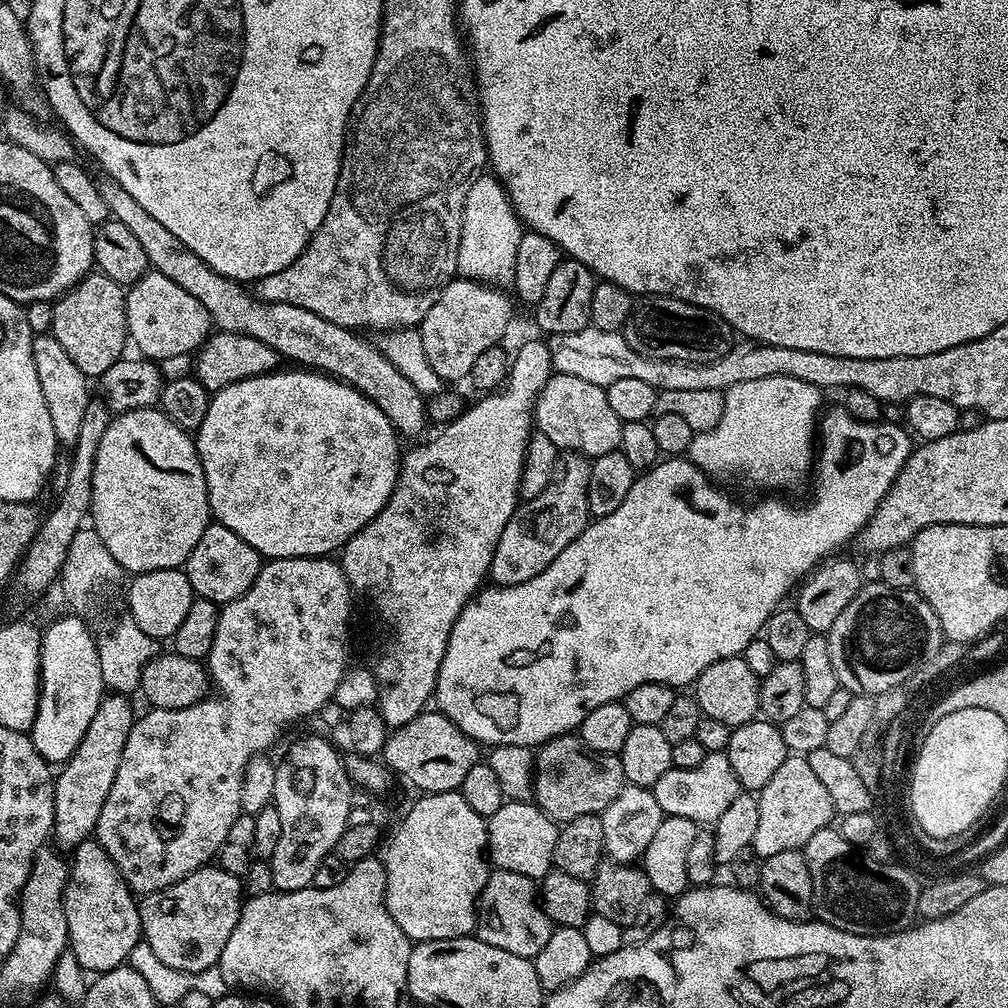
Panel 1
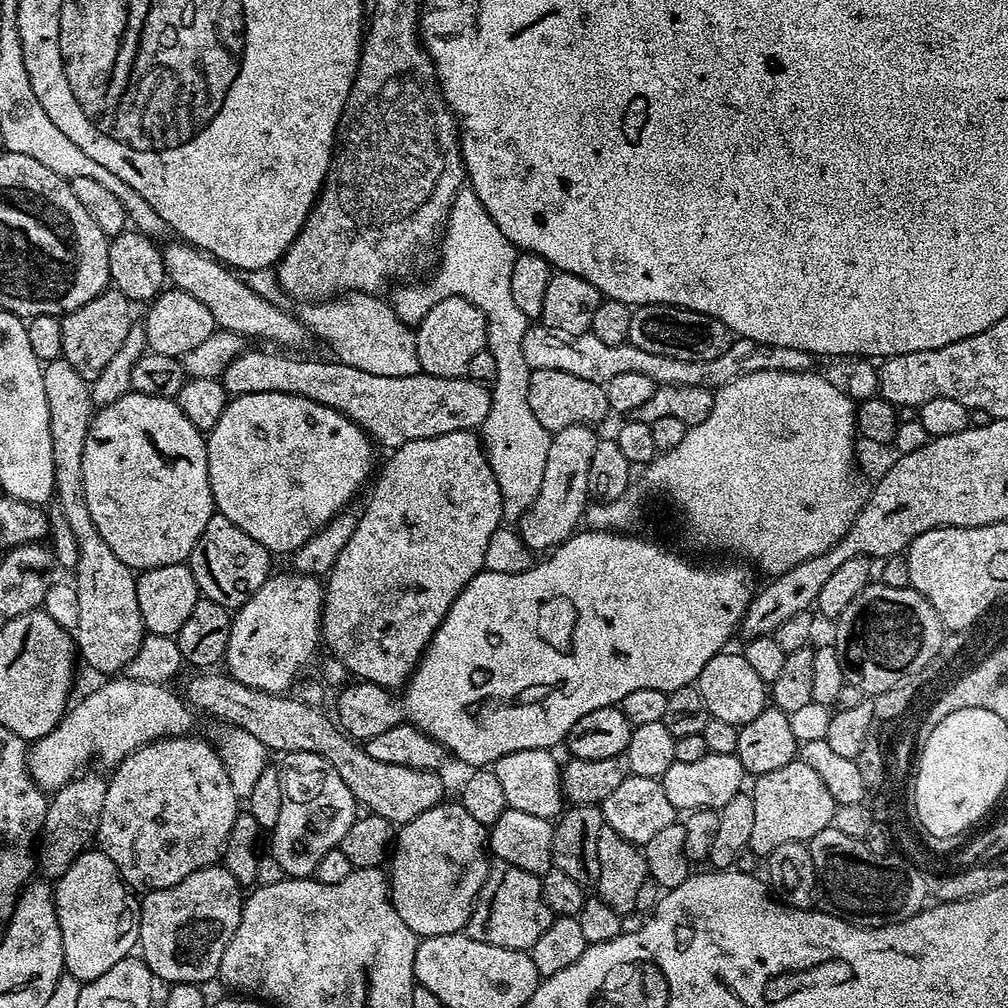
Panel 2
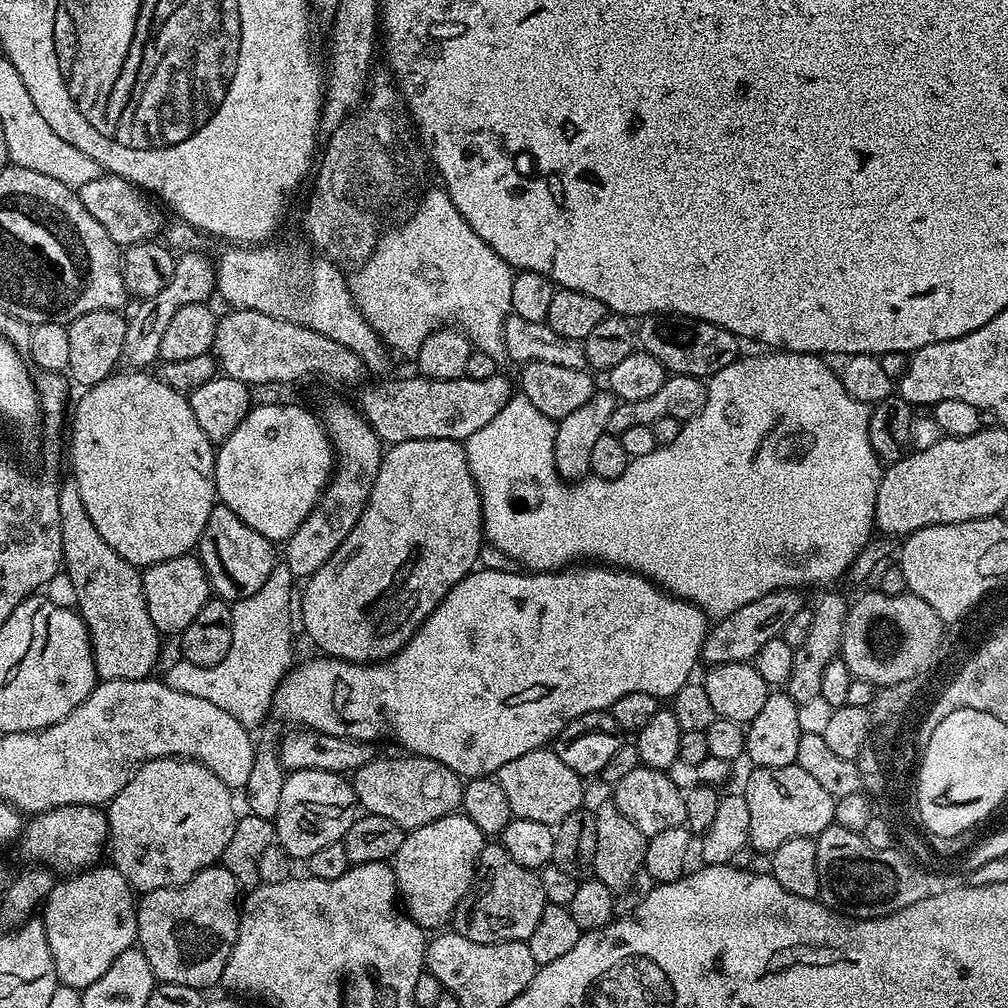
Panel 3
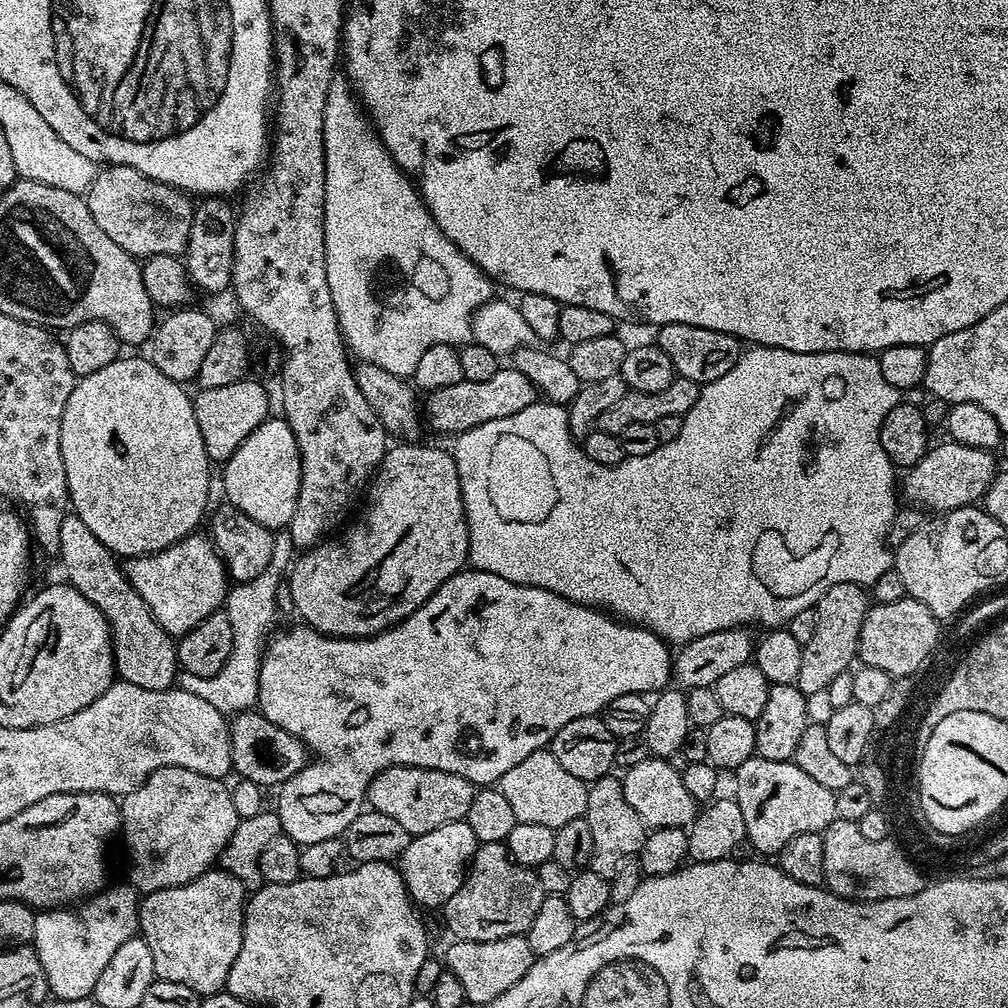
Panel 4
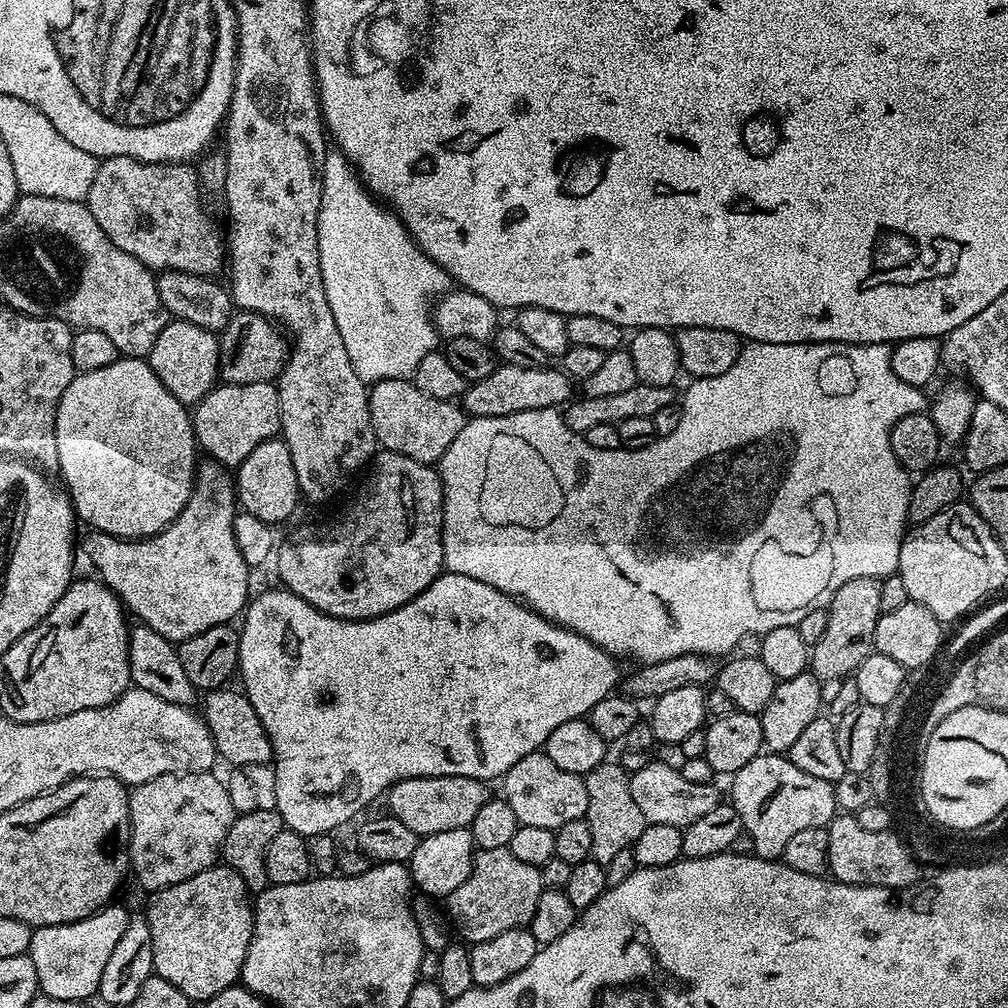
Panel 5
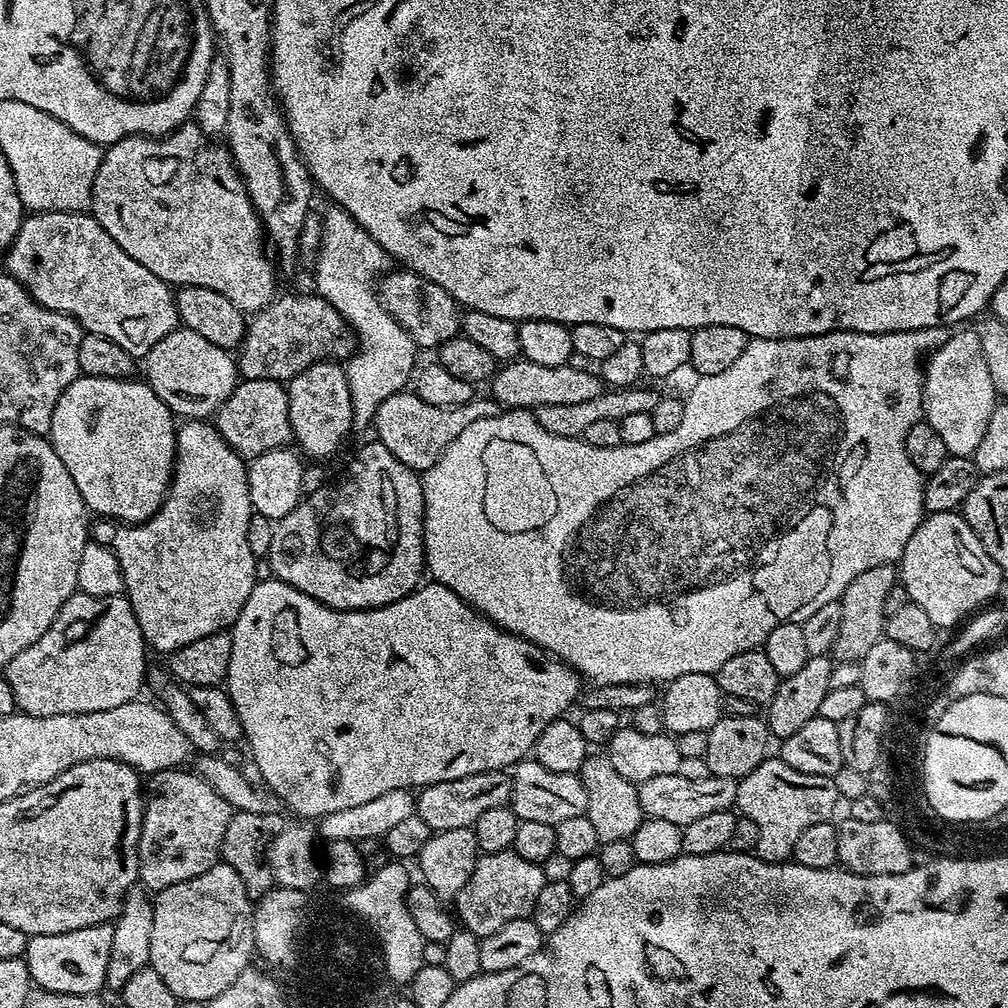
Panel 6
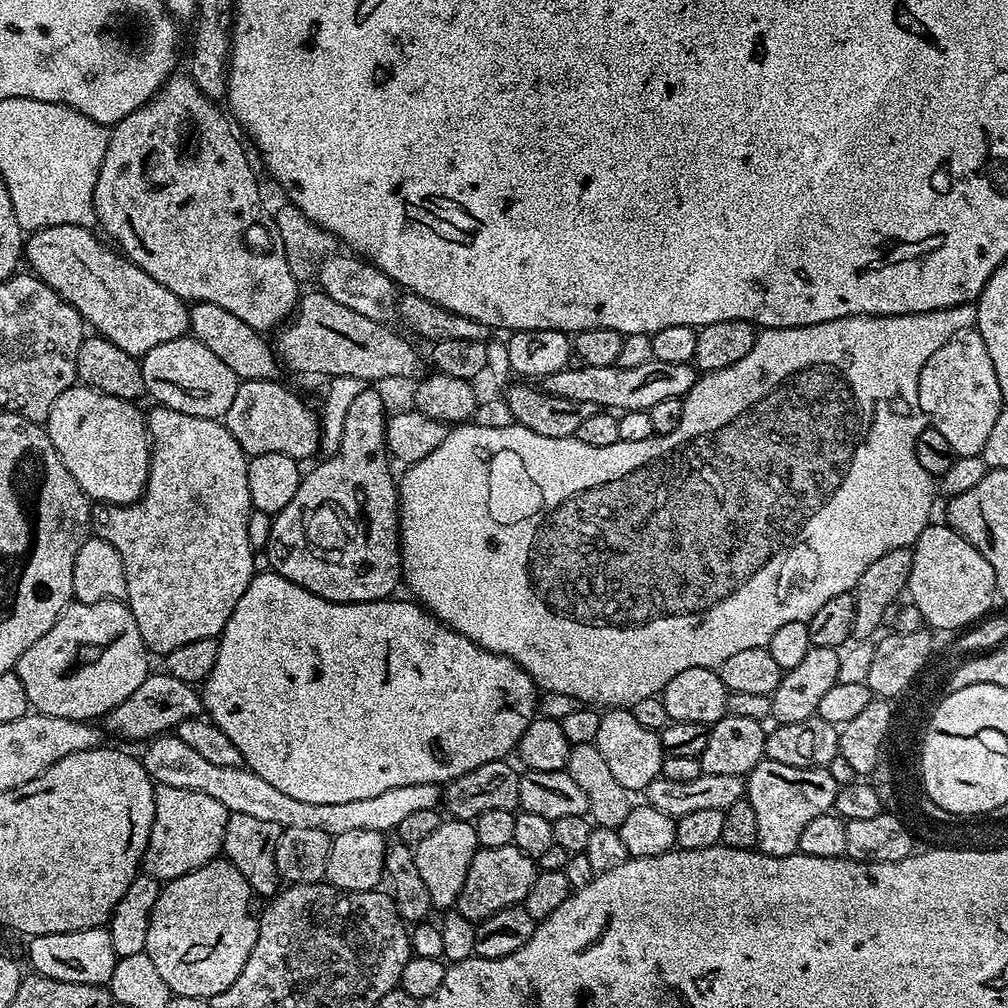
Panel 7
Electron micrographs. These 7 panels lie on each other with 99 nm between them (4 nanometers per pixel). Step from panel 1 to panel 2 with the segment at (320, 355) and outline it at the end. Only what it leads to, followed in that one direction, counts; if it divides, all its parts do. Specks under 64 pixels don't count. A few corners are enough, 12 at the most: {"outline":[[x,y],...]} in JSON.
{"outline":[[186,242],[164,244],[171,287],[217,329],[298,350],[310,336],[232,268]]}

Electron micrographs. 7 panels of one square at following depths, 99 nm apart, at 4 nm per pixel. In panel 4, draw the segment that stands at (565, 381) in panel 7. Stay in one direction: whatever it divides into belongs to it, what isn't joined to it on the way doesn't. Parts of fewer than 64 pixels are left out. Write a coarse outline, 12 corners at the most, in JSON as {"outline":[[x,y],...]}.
{"outline":[[515,366],[427,393],[422,416],[459,434],[537,403]]}

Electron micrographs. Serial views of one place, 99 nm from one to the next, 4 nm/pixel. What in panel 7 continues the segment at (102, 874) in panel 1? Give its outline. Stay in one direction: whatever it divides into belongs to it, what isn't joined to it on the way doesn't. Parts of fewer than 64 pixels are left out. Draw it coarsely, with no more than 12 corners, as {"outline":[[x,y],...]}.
{"outline":[[107,927],[34,936],[35,971],[107,985],[117,954]]}

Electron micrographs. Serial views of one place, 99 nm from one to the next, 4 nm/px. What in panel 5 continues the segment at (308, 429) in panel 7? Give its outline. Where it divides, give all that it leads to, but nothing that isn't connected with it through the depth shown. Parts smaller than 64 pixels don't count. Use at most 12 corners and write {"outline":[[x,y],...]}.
{"outline":[[272,382],[221,383],[190,412],[229,470],[281,431]]}

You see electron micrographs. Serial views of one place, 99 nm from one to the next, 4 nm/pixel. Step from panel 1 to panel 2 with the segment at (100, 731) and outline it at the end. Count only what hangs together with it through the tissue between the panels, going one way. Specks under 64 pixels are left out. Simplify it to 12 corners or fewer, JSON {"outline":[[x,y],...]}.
{"outline":[[102,775],[51,793],[38,872],[59,880],[95,841]]}

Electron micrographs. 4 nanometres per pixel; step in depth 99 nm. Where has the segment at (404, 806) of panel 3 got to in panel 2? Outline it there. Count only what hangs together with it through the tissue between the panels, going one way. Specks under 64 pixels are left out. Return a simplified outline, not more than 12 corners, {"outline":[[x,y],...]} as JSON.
{"outline":[[204,670],[193,709],[273,753],[312,752],[393,826],[445,799],[439,771],[378,762],[292,694]]}

